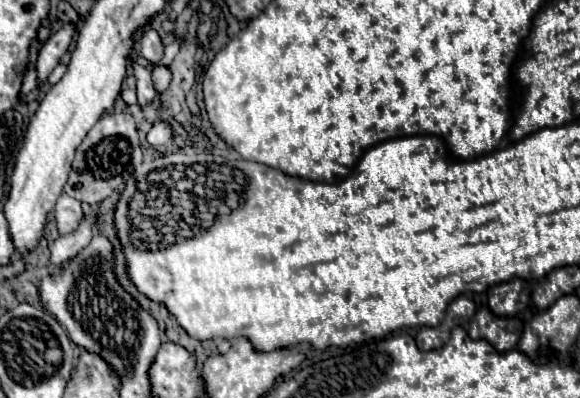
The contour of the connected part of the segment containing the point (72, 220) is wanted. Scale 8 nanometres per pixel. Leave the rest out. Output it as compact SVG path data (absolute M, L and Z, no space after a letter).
M62 194L55 205L55 219L57 219L57 229L61 235L73 233L83 219L81 202Z

